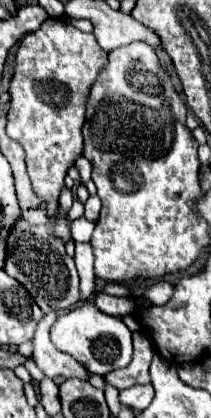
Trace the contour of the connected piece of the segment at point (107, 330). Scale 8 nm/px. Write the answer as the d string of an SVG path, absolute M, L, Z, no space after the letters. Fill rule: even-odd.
M91 301L79 309L73 309L61 317L57 317L51 327L51 341L63 353L69 353L77 363L81 363L87 371L105 377L109 371L127 367L131 363L131 331L123 323L121 317L109 317L99 311Z

